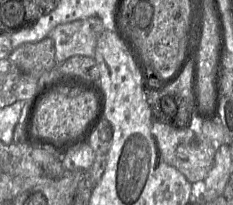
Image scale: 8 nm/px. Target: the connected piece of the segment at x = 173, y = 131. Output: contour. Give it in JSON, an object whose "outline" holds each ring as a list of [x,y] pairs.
{"outline":[[[154,118],[151,134],[165,162],[176,168],[191,183],[202,183],[210,172],[215,148],[200,132],[174,128]]]}

